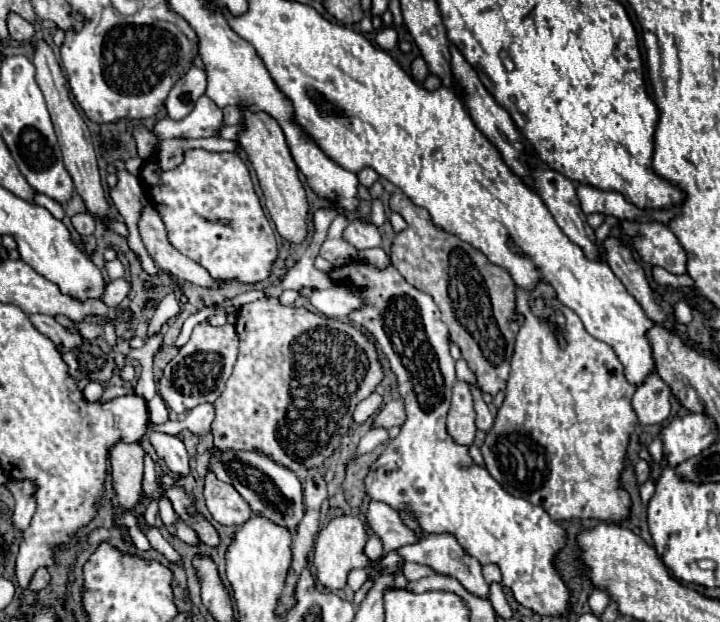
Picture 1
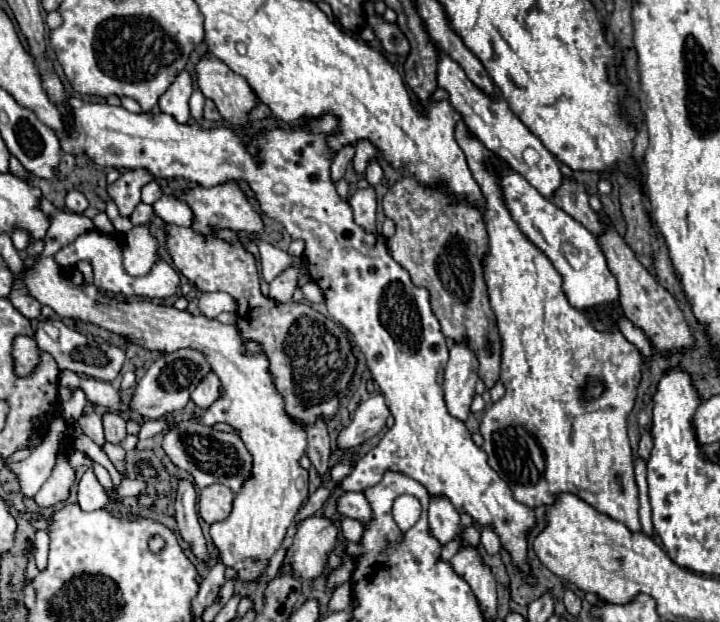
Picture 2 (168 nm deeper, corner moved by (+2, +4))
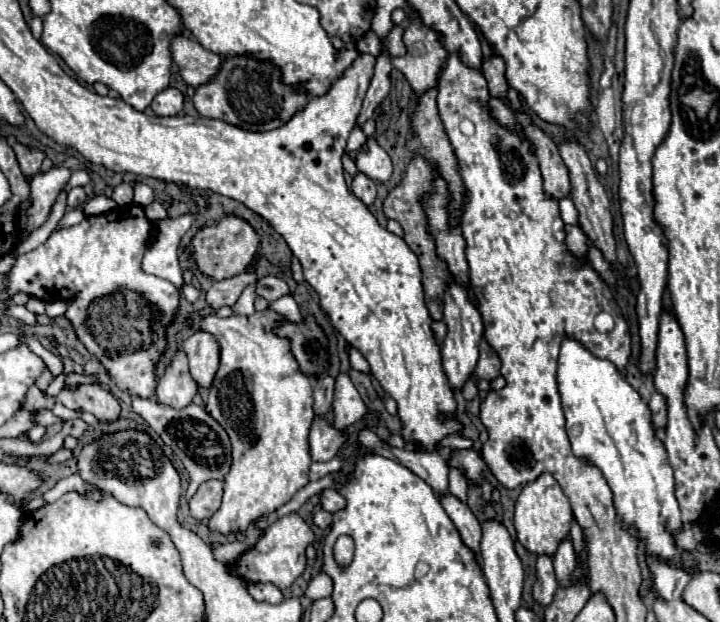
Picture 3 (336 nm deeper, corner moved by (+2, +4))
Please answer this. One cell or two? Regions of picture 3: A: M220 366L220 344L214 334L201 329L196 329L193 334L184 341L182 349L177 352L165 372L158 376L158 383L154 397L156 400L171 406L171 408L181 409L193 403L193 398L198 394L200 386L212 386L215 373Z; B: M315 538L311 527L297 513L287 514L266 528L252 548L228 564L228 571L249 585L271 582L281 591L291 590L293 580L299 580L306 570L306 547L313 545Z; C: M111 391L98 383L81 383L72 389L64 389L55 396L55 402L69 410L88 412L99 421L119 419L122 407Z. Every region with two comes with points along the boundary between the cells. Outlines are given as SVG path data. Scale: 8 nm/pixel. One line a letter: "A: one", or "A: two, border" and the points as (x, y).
A: two, border (181, 349), (187, 360), (189, 375), (199, 387)
B: one
C: one

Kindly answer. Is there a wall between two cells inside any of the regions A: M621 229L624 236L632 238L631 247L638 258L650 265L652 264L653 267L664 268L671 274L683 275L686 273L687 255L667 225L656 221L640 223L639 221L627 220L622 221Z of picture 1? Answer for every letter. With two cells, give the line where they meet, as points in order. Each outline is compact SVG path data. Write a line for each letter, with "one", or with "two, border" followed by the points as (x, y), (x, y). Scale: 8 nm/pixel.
A: one

